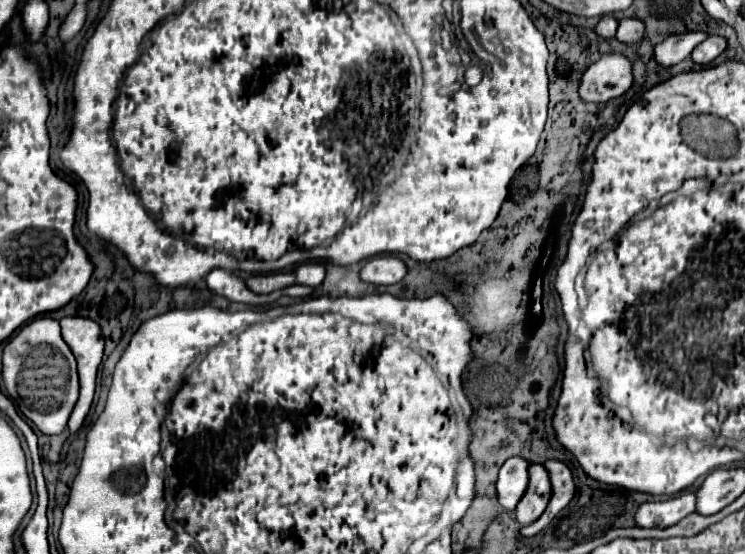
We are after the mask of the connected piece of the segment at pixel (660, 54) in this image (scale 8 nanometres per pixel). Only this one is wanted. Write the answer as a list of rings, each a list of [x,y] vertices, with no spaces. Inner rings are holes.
[[[686,32],[686,34],[672,34],[666,36],[662,42],[658,42],[654,46],[654,60],[660,66],[674,66],[678,62],[682,62],[684,58],[690,56],[692,48],[702,42],[706,38],[706,34],[702,32]]]

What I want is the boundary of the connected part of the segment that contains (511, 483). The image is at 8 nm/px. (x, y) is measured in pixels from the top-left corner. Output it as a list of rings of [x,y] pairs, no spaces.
[[[508,458],[498,474],[496,482],[496,492],[498,492],[498,502],[506,510],[514,510],[516,504],[520,502],[524,490],[528,484],[528,462],[522,458]]]

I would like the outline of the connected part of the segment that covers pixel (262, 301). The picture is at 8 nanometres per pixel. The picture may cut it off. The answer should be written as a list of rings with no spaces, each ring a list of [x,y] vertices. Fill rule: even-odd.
[[[212,270],[208,276],[206,276],[206,284],[208,288],[218,294],[218,296],[224,296],[232,302],[244,302],[244,304],[252,304],[252,306],[268,306],[272,302],[276,302],[280,298],[280,292],[274,292],[274,294],[268,294],[268,296],[260,296],[260,294],[254,294],[246,288],[244,280],[238,278],[236,274],[232,272],[226,272],[226,270]]]

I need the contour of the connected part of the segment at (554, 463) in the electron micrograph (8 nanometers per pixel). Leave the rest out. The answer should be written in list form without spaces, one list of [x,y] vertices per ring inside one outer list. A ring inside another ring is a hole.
[[[546,460],[544,468],[548,470],[548,476],[550,476],[552,496],[550,496],[548,508],[544,510],[544,514],[536,522],[520,528],[522,536],[534,536],[534,534],[538,534],[574,496],[572,472],[570,472],[570,468],[564,462],[560,462],[560,460]]]

